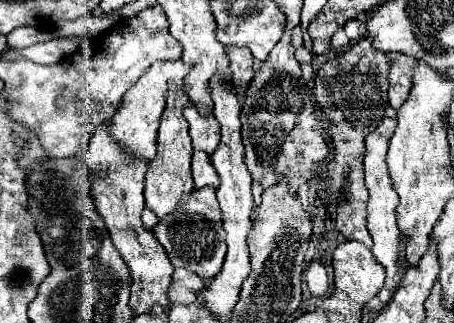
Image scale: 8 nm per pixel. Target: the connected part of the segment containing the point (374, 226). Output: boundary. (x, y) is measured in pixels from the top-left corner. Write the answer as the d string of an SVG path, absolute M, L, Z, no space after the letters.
M384 116L382 124L370 134L366 136L366 156L364 156L364 170L366 170L366 186L370 192L370 200L368 200L368 230L370 236L374 240L372 246L372 254L376 258L376 262L380 262L386 270L386 282L378 294L382 306L386 306L386 302L392 298L392 292L396 292L398 284L404 278L404 270L398 262L398 246L400 246L400 230L396 224L396 204L398 204L398 196L396 190L392 186L390 174L388 174L388 166L386 166L386 152L388 152L388 140L392 136L396 128L396 120Z

